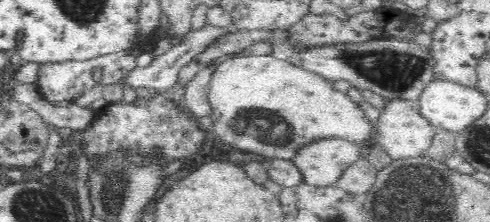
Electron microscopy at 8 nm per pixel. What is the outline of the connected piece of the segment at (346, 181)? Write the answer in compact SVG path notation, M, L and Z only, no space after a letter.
M365 156L356 158L350 162L334 181L334 185L340 189L351 192L359 198L373 184L377 169L374 169L367 161Z

